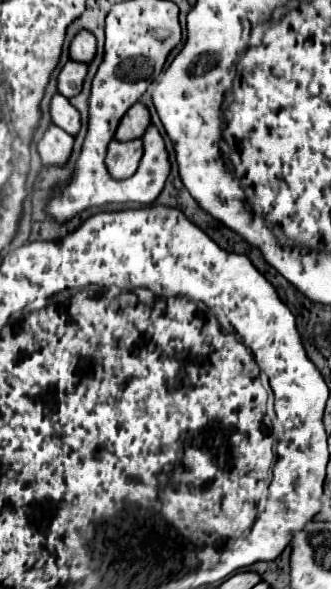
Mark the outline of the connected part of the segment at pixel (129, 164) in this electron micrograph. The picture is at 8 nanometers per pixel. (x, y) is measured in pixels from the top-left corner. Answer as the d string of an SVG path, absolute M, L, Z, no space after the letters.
M113 139L109 143L109 153L107 153L107 169L115 179L127 179L131 177L139 161L143 157L143 141L141 139L131 139L131 141L117 141Z

